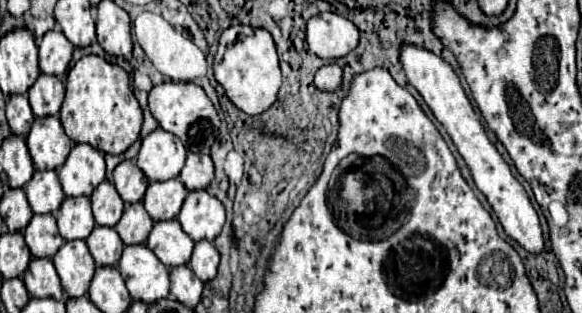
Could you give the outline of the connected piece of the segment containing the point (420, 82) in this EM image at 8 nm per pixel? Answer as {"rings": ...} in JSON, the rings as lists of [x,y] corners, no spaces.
{"rings":[[[406,46],[400,52],[400,60],[402,60],[404,72],[406,72],[410,84],[420,92],[424,102],[430,106],[434,118],[444,126],[444,130],[452,138],[454,146],[458,148],[460,156],[464,158],[466,166],[470,168],[476,188],[486,196],[486,200],[492,206],[492,210],[496,212],[504,232],[510,238],[514,238],[526,252],[540,254],[544,250],[544,238],[542,238],[538,214],[536,214],[526,190],[512,176],[510,166],[504,162],[504,158],[498,154],[496,146],[486,136],[484,126],[478,120],[478,116],[474,114],[474,108],[458,80],[456,72],[440,56],[434,56],[432,52],[426,52],[424,48]]]}

